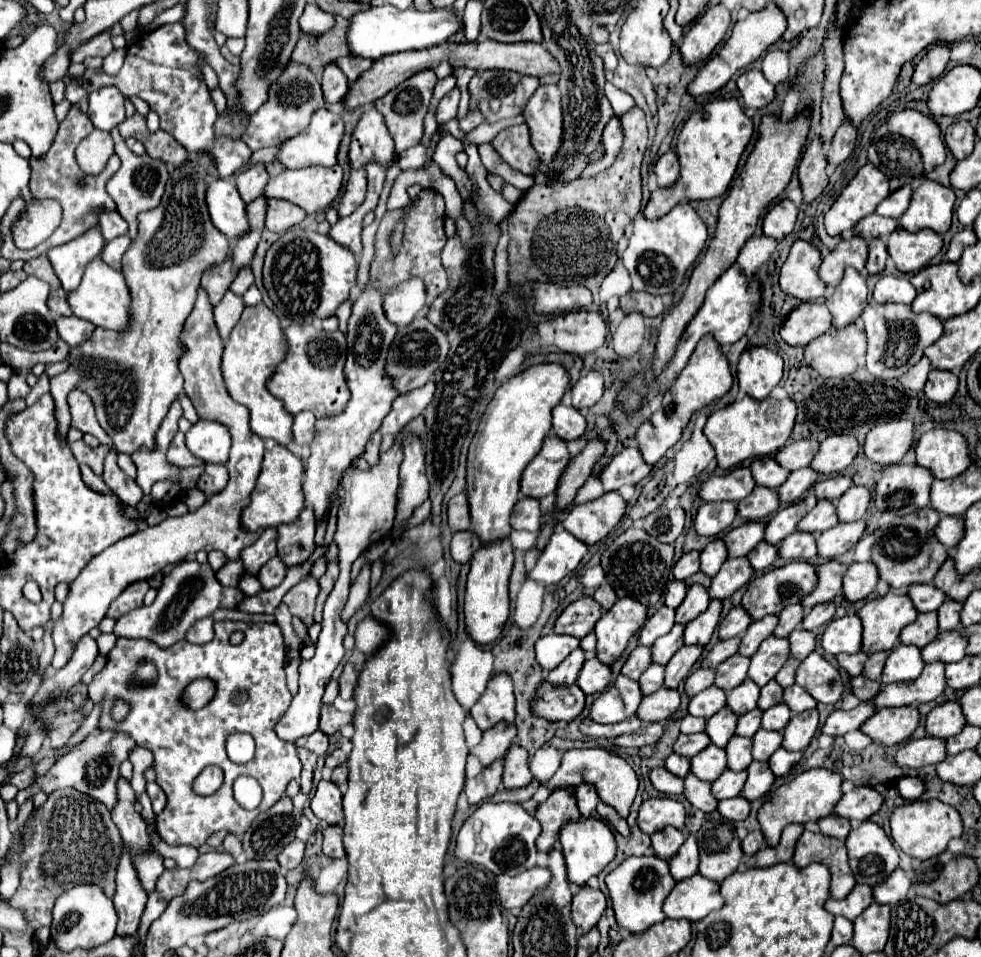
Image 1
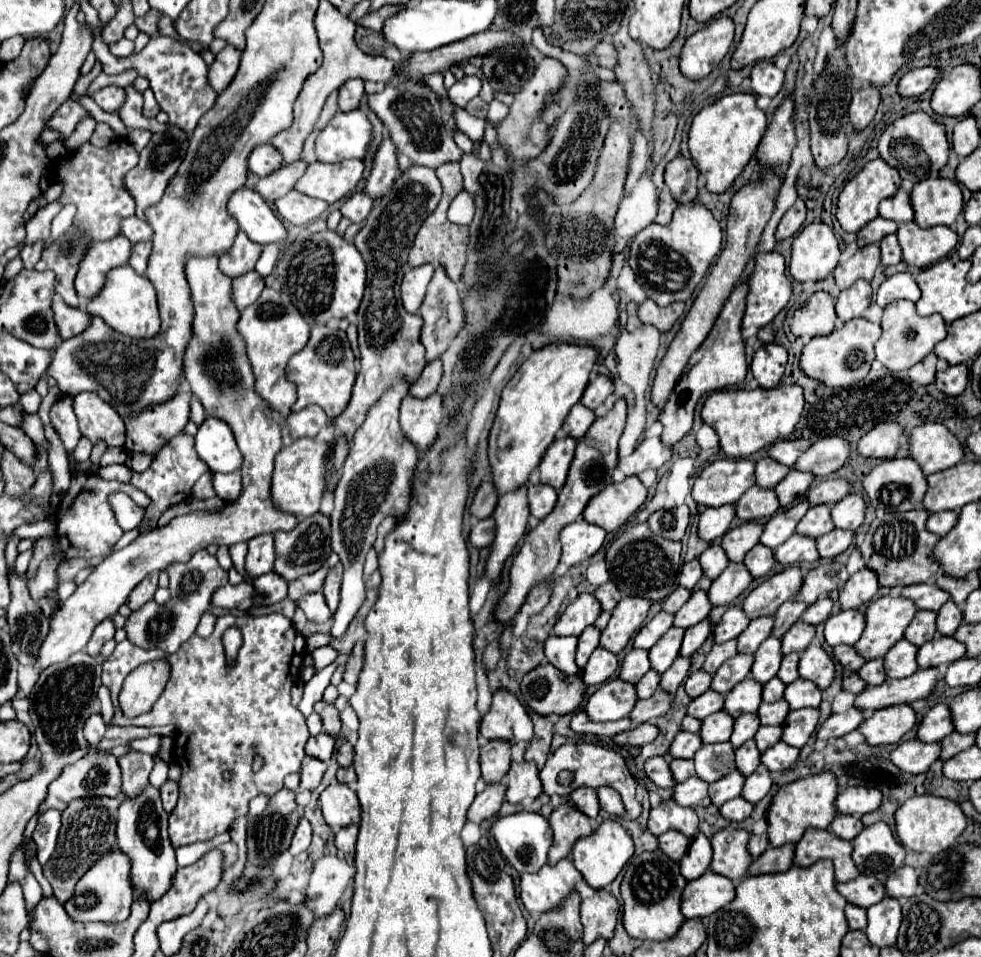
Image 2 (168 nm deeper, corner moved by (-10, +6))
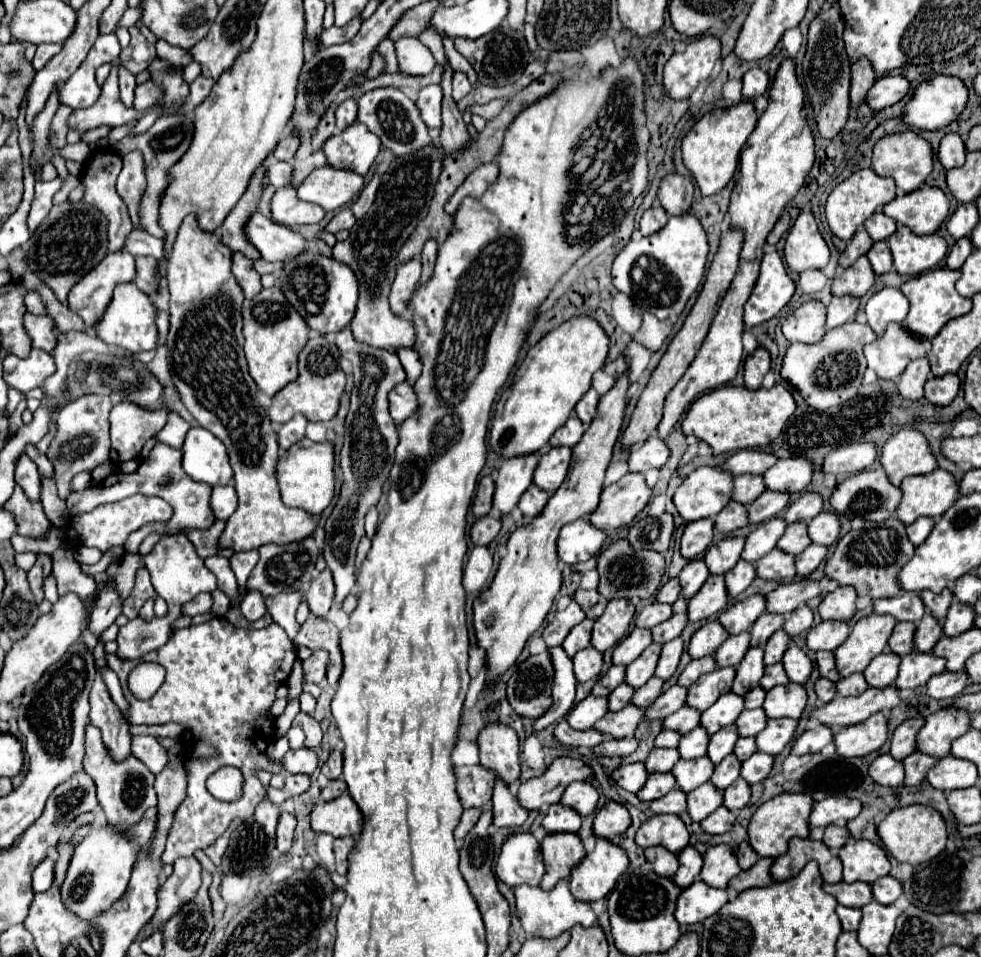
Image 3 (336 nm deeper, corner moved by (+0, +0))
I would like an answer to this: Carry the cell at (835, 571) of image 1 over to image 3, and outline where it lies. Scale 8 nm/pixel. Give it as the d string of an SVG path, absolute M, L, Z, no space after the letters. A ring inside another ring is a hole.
M798 578L794 582L782 582L776 590L768 594L768 612L788 614L794 612L800 604L816 598L822 592L820 582L812 578Z

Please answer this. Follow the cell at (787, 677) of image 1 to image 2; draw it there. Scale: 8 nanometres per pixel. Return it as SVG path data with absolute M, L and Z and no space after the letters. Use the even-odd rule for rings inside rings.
M792 652L792 654L788 654L788 656L782 658L782 664L780 664L780 670L778 670L776 676L784 684L790 684L790 682L794 682L794 680L800 678L800 674L798 674L798 658L800 656L796 652Z

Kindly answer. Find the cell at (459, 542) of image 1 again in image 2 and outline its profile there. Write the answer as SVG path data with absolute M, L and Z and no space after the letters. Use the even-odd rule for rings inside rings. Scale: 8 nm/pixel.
M484 518L480 520L472 530L470 530L470 544L476 546L476 548L484 548L484 546L490 546L494 542L494 518Z

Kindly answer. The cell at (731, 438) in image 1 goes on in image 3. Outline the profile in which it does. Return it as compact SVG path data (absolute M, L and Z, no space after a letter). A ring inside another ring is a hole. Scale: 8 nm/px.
M776 384L770 390L760 388L756 392L744 386L722 386L706 392L690 406L682 422L682 432L686 436L692 434L706 442L714 450L714 454L728 454L744 448L758 448L770 444L782 432L794 410L796 402L782 384Z

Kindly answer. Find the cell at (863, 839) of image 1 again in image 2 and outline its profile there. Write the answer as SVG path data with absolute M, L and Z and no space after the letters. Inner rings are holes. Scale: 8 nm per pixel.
M886 822L866 826L854 838L852 860L860 874L874 876L882 884L904 864L906 852L902 844L894 838Z

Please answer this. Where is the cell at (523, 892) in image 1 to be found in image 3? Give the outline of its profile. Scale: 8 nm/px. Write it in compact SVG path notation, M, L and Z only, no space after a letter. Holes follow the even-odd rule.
M560 880L552 890L542 890L540 886L530 886L522 884L514 888L516 896L516 910L518 918L522 922L522 928L530 936L540 936L540 938L556 938L560 932L570 930L576 924L582 926L592 926L596 922L596 914L592 912L590 904L580 902L572 896L568 880Z

